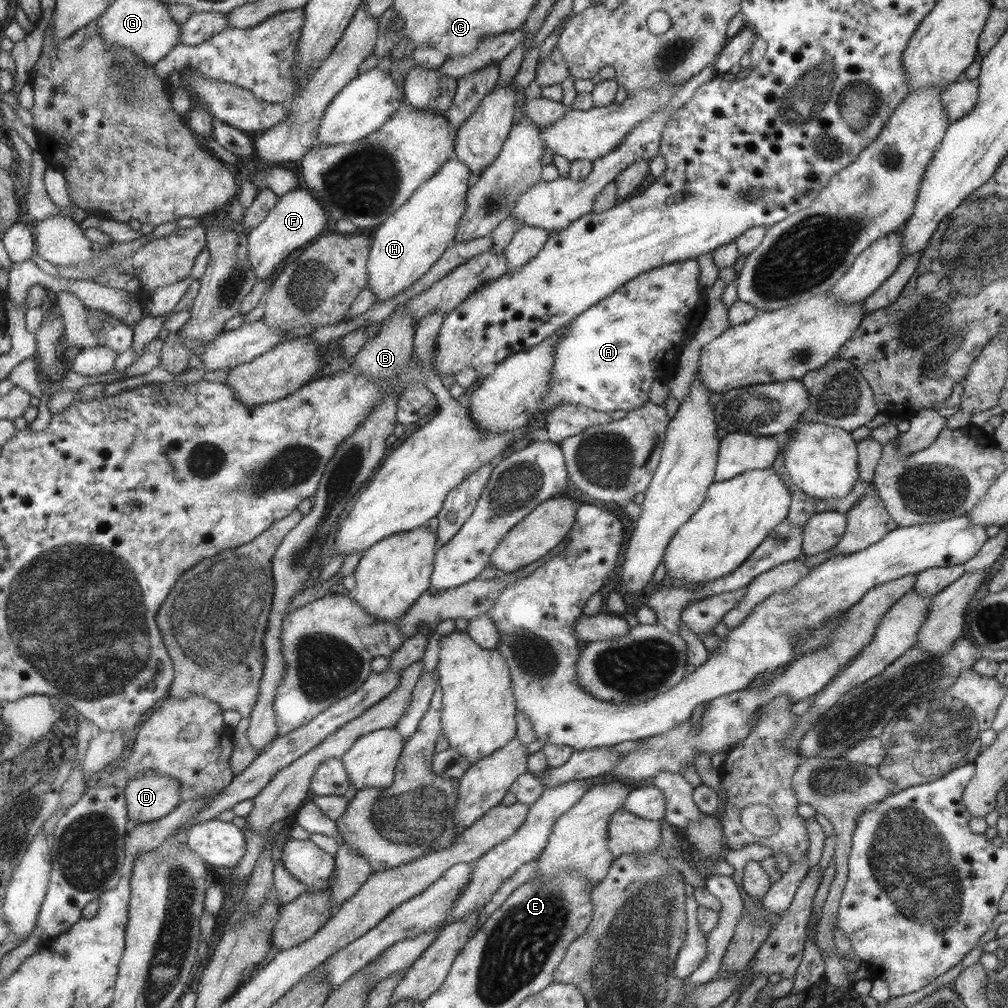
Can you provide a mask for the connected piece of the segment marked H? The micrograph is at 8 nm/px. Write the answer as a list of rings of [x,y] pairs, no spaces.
[[[449,158],[432,177],[417,186],[407,202],[377,226],[371,237],[367,261],[367,287],[373,291],[376,302],[412,286],[412,282],[425,274],[453,242],[457,223],[465,213],[465,197],[472,176],[464,162]]]

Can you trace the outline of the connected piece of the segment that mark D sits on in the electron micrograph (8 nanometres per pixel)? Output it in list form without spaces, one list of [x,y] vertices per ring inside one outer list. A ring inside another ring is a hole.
[[[146,770],[126,782],[124,797],[128,819],[141,823],[156,821],[180,803],[180,782],[173,777]]]

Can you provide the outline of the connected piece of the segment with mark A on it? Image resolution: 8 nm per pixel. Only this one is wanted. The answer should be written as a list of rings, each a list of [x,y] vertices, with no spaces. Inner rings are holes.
[[[697,259],[662,264],[642,272],[614,290],[609,296],[579,313],[564,327],[564,334],[553,347],[554,361],[550,372],[550,389],[534,417],[528,422],[530,434],[544,428],[544,414],[563,403],[583,405],[593,410],[633,410],[648,398],[649,386],[657,378],[657,370],[675,358],[677,344],[683,340],[683,332],[690,324],[691,316],[699,304],[699,265]]]

